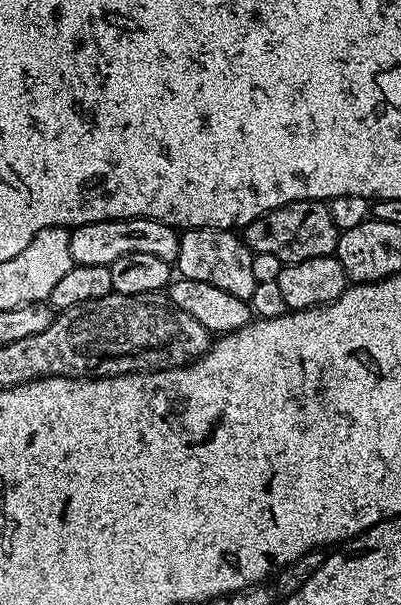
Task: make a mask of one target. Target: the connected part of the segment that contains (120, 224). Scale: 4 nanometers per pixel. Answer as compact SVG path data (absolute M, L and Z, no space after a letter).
M117 218L114 222L90 222L71 230L69 252L76 266L111 266L113 260L129 256L129 252L145 252L160 260L174 263L179 251L179 234L176 227L167 226L148 218Z

